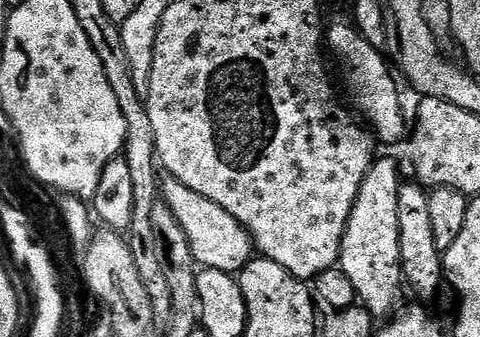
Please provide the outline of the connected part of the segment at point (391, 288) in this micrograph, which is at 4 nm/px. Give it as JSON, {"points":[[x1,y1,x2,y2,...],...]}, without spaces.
{"points":[[374,159,367,178,357,195,355,206,351,210,351,218,345,224,345,233,341,243,341,259,339,268,345,272,347,278,354,286,356,299,375,318,381,316,392,317,402,307,401,288,403,277,401,275,401,255,399,254,399,194,403,177,397,173,397,164,393,160]]}

